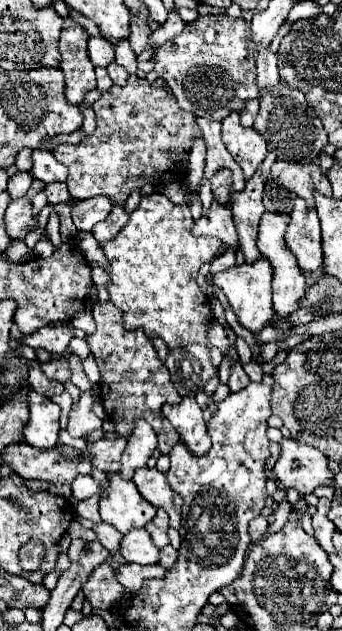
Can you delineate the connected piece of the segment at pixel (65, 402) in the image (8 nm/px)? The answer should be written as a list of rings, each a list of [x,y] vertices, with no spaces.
[[[67,393],[55,395],[55,397],[53,397],[53,401],[55,401],[55,403],[57,403],[59,407],[61,407],[61,423],[63,423],[61,427],[65,429],[65,421],[67,421],[67,413],[69,413],[69,409],[71,409],[71,403],[73,403],[73,401],[71,401],[71,397],[69,397]]]

